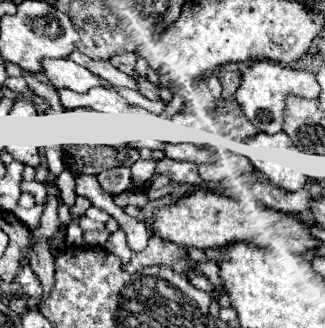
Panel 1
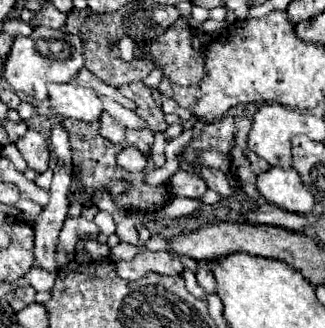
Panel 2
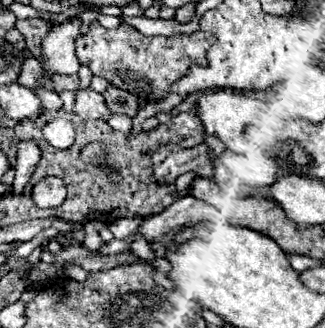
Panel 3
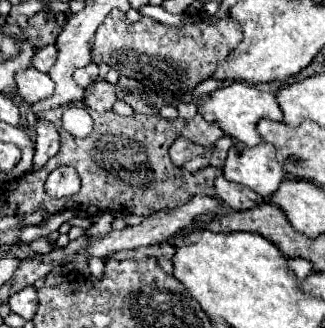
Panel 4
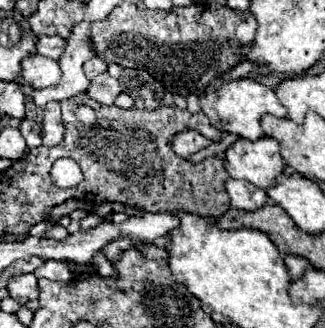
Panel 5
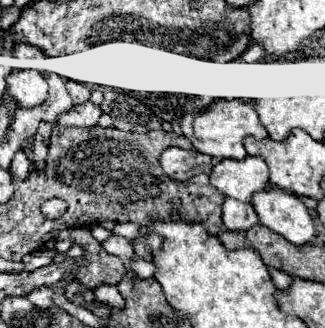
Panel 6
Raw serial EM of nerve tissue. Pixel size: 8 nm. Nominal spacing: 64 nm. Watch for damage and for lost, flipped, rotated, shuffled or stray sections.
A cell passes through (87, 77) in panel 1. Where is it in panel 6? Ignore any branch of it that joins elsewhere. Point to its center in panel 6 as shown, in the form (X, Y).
(26, 87)

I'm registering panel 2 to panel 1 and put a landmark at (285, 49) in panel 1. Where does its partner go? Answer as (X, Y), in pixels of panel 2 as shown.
(303, 95)

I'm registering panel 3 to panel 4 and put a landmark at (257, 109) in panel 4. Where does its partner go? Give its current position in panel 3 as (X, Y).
(238, 114)

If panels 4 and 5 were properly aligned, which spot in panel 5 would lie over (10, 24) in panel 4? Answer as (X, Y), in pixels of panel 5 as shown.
(23, 11)

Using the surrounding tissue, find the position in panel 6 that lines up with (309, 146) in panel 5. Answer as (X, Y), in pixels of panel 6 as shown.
(298, 166)

